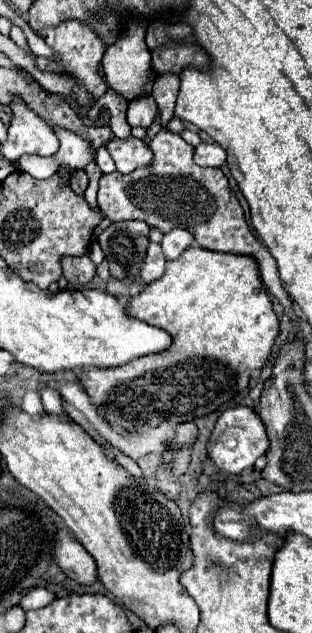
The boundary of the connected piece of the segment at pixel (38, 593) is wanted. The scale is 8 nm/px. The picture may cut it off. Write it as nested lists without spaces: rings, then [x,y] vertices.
[[[33,588],[27,596],[23,596],[19,606],[23,610],[39,610],[39,608],[45,608],[47,604],[51,604],[53,600],[55,600],[53,592],[45,590],[45,588]]]

